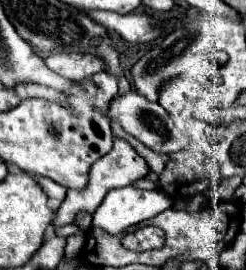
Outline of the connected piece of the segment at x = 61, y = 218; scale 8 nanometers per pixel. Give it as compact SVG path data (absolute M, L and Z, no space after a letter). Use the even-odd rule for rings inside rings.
M115 137L113 141L115 141L115 143L113 143L113 149L111 149L107 155L103 155L103 157L91 167L87 189L81 189L81 191L69 189L69 191L67 191L65 201L61 203L59 211L55 213L53 227L73 223L73 219L75 219L75 215L77 215L79 211L89 211L89 213L93 213L93 211L99 207L99 203L103 201L103 197L107 195L109 189L117 189L117 187L125 187L125 185L133 185L137 179L143 179L143 177L149 173L149 165L147 165L147 161L145 161L141 155L137 155L137 151L135 151L125 139Z

